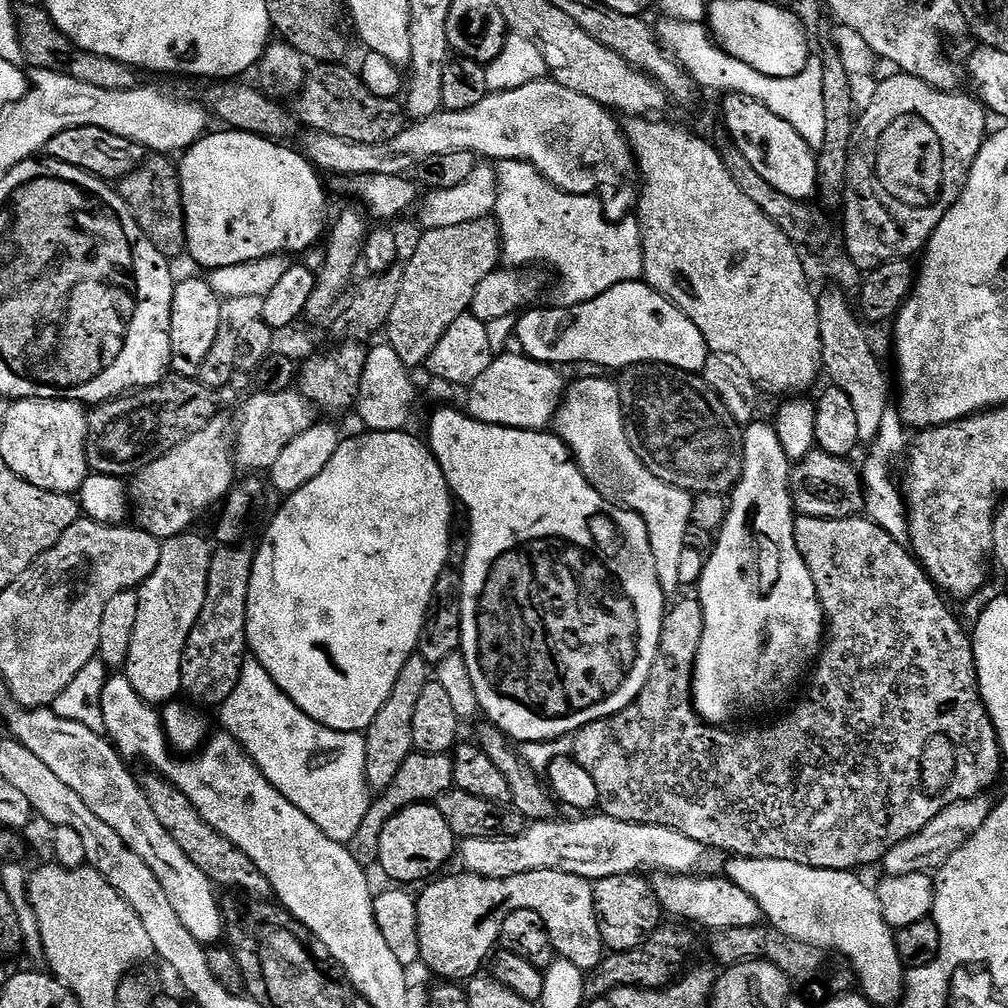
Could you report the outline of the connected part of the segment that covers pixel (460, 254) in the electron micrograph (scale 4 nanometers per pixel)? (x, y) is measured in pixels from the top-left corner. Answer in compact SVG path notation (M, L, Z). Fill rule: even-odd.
M495 219L429 228L423 234L425 236L417 242L408 265L402 268L398 302L394 302L394 310L390 310L386 325L387 343L392 345L400 361L412 370L429 359L446 330L469 311L478 282L498 268L498 225Z

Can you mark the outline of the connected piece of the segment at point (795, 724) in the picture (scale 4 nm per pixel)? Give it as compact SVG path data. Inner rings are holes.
M797 515L797 516L796 516L796 522L795 522L795 526L794 526L794 538L795 538L795 545L796 545L796 546L797 546L797 548L798 548L798 550L799 550L799 553L800 553L800 555L801 555L801 556L802 556L802 558L803 558L803 560L804 560L804 561L805 561L805 562L806 562L806 564L807 564L807 569L808 569L808 570L810 570L810 572L811 572L811 578L812 578L812 581L813 581L813 582L814 582L814 586L815 586L815 590L816 590L816 596L817 596L817 597L818 597L818 598L819 598L819 600L820 600L820 605L821 605L821 608L822 608L822 609L823 609L823 611L824 611L824 614L825 614L825 617L826 617L826 622L827 622L827 625L828 625L828 639L827 639L827 642L826 642L826 643L825 643L825 644L824 644L824 645L823 645L823 648L822 648L822 649L821 649L821 651L820 651L820 655L819 655L819 656L818 656L818 657L817 657L817 660L816 660L816 663L815 663L815 666L814 666L814 667L813 667L813 670L812 670L812 671L811 671L811 674L810 674L810 679L809 679L809 682L810 682L810 680L811 680L811 676L812 676L812 680L811 680L811 682L810 682L810 684L809 684L809 686L808 686L808 696L806 696L806 697L804 697L804 698L803 698L803 699L802 699L802 700L801 700L801 702L800 702L800 705L798 705L798 706L797 706L797 708L792 708L792 709L790 709L790 710L789 710L789 712L788 712L788 713L786 713L786 714L785 714L785 716L784 716L784 717L782 717L782 718L781 718L781 720L776 720L776 721L774 721L774 722L773 722L773 724L768 724L768 725L766 725L766 726L765 726L765 728L748 728L748 729L746 729L746 730L745 730L745 732L728 732L728 731L732 731L732 730L729 730L729 729L728 729L728 728L727 728L727 727L724 727L724 726L713 726L713 725L711 725L711 724L709 724L709 723L707 723L707 722L705 722L705 721L703 721L703 720L701 720L701 719L700 719L700 717L699 717L699 716L697 716L697 714L696 714L696 705L695 705L695 703L694 703L694 701L693 701L693 699L692 699L692 678L693 678L693 673L692 673L692 672L691 672L691 671L690 671L690 670L692 670L692 669L695 669L695 666L696 666L696 646L697 646L697 643L698 643L698 642L699 642L699 640L700 640L700 639L701 639L701 638L702 638L702 630L703 630L703 629L704 629L704 615L703 615L703 614L702 614L702 610L701 610L701 609L700 609L700 601L699 601L699 599L696 599L696 598L692 598L692 600L680 600L680 601L678 601L678 602L677 602L677 604L676 604L676 605L674 605L674 606L673 606L673 608L672 608L672 605L671 605L671 607L669 607L669 608L668 608L668 609L667 609L667 611L665 611L665 614L664 614L664 621L663 621L663 622L662 622L662 634L661 634L661 635L660 635L660 645L659 645L659 646L658 646L658 654L657 654L657 655L656 655L656 657L655 657L655 658L654 658L654 666L653 666L653 667L652 667L652 669L651 669L651 670L650 670L650 674L649 674L649 675L648 675L648 677L647 677L647 678L646 678L646 686L642 686L642 690L641 690L641 691L640 691L640 693L639 693L639 694L638 694L638 698L634 698L634 702L630 702L630 706L626 706L626 707L625 707L625 708L623 708L623 709L622 709L622 711L621 711L621 712L615 712L615 713L614 713L614 714L613 714L613 715L612 715L612 716L607 716L607 717L606 717L606 719L604 719L604 720L595 720L595 721L594 721L594 722L590 722L590 723L589 723L589 724L588 724L588 725L586 725L586 727L585 727L585 728L582 728L582 729L580 729L580 731L579 731L579 732L577 732L577 733L575 733L575 736L574 736L574 739L573 739L573 741L572 741L572 751L571 751L571 755L572 755L572 756L573 756L573 757L574 757L574 758L575 758L575 760L577 760L577 762L578 762L578 763L579 763L579 764L580 764L580 765L581 765L581 766L582 766L582 770L586 770L586 774L590 774L590 778L591 778L591 779L592 779L592 781L593 781L593 782L594 782L594 786L598 786L598 798L599 798L599 799L600 799L600 803L599 803L599 805L598 805L598 808L599 808L599 811L600 811L600 812L601 812L601 813L603 813L603 815L606 815L606 816L609 816L609 817L610 817L610 818L614 818L614 819L615 819L615 820L621 820L621 821L622 821L622 822L630 822L630 823L631 823L631 824L653 824L653 825L654 825L654 826L666 826L666 827L667 827L667 828L673 828L673 829L674 829L674 830L678 830L678 831L679 831L679 832L681 832L681 833L682 833L682 834L686 834L686 838L690 838L690 839L691 839L691 840L693 840L693 841L694 841L694 842L698 842L698 843L699 843L699 844L702 844L702 845L704 845L704 847L705 847L705 849L708 849L708 850L712 850L712 848L717 848L717 850L718 850L718 851L720 851L720 852L728 852L728 853L727 853L727 854L731 854L731 855L732 855L732 856L750 856L750 857L752 857L752 859L753 859L753 860L785 860L785 861L786 861L786 862L794 862L794 863L795 863L795 864L801 864L801 865L802 865L802 866L810 866L810 867L811 867L811 868L821 868L821 869L822 869L822 870L838 870L838 871L839 871L839 872L851 872L851 871L853 871L853 870L861 870L861 869L860 869L860 868L864 868L864 867L866 867L866 866L867 866L867 864L872 864L872 863L874 863L874 862L875 862L875 860L876 860L876 863L877 863L877 862L880 862L880 861L883 861L883 858L884 858L884 855L886 855L886 854L887 854L887 852L889 852L889 851L890 851L890 849L891 849L891 848L893 848L893 847L894 847L894 846L898 846L898 842L902 842L902 841L903 841L903 840L905 840L905 839L906 839L906 838L910 838L910 837L911 837L911 836L913 836L913 835L914 835L914 834L918 834L918 830L922 830L922 829L923 829L923 828L924 828L924 827L926 827L926 825L927 825L927 824L929 824L929 823L930 823L930 821L932 821L932 820L933 820L933 819L934 819L934 818L935 818L935 817L936 817L936 816L937 816L937 815L938 815L938 813L940 813L940 812L941 812L941 810L942 810L942 809L943 809L943 808L944 808L944 807L947 807L947 804L948 804L948 802L947 802L947 799L948 799L948 800L949 800L949 801L952 801L952 802L955 802L955 801L958 801L958 800L970 800L970 799L972 799L972 797L974 797L974 796L978 796L978 795L981 795L981 793L983 793L983 792L984 792L984 791L985 791L985 789L984 789L984 787L986 787L986 786L987 786L987 784L988 784L988 783L990 783L990 782L991 782L991 780L992 780L992 779L994 779L994 778L995 778L995 776L996 776L996 775L998 775L998 774L999 774L999 772L1000 772L1000 759L1002 759L1002 753L1001 753L1001 751L1000 751L1000 741L999 741L999 740L997 740L997 739L996 739L996 727L995 727L995 726L993 726L993 725L992 725L992 719L990 719L990 717L989 717L989 716L988 716L988 713L987 713L987 712L985 712L985 711L984 711L984 701L983 701L983 700L981 700L981 698L980 698L980 694L979 694L979 691L978 691L978 689L977 689L977 687L976 687L976 659L975 659L975 658L974 658L974 654L973 654L973 653L972 653L972 642L971 642L971 639L970 639L970 636L969 636L969 633L968 633L968 632L967 632L967 631L966 631L966 628L965 628L965 632L964 632L964 628L963 628L963 626L962 626L962 625L960 625L960 624L959 624L959 622L958 622L958 621L956 621L956 620L955 620L955 618L954 618L954 617L952 617L952 616L951 616L951 614L950 614L950 613L948 613L948 612L947 612L947 610L946 610L946 609L944 609L944 606L943 606L943 604L942 604L942 600L941 600L941 599L943 599L943 597L942 597L942 596L941 596L941 593L940 593L940 592L939 592L939 591L938 591L938 590L937 590L937 588L936 588L936 586L935 586L935 584L934 584L934 583L933 583L933 582L932 582L932 580L931 580L931 579L929 579L929 577L928 577L928 574L927 574L927 572L925 572L925 571L924 571L924 569L923 569L923 568L922 568L922 567L921 567L921 565L920 565L920 563L919 563L919 561L918 561L918 560L916 560L916 558L915 558L915 557L914 557L914 556L913 556L913 555L912 555L912 554L911 554L911 553L910 553L910 552L909 552L909 551L908 551L908 550L907 550L907 549L906 549L906 548L905 548L905 550L904 550L904 549L903 549L903 548L902 548L902 547L901 547L901 546L900 546L900 545L899 545L899 544L898 544L898 543L897 543L897 542L896 542L896 541L894 541L894 540L897 540L897 539L894 539L894 538L893 538L893 535L892 535L892 534L891 534L891 533L888 533L888 532L887 532L887 531L885 531L885 529L884 529L884 528L882 528L882 527L878 527L878 525L877 525L877 524L876 524L876 523L874 523L874 522L873 522L873 521L872 521L872 520L870 520L870 519L867 519L867 518L861 518L861 517L860 517L860 516L859 516L859 515L854 515L854 516L851 516L851 517L850 517L850 518L846 518L846 519L822 519L822 518L814 518L814 517L813 517L813 516L802 516L802 515ZM941 753L942 753L942 754L944 754L944 755L946 755L946 757L944 757L944 758L943 758L943 759L942 759L942 760L941 760L941 762L940 762L940 758L939 758L939 756L940 756L940 754L941 754ZM939 762L940 762L940 764L941 764L941 766L942 766L942 767L943 767L943 768L944 768L944 769L946 769L946 770L948 770L948 769L950 769L950 768L951 768L951 766L952 766L952 768L951 768L951 769L950 769L950 770L949 770L949 772L948 772L948 774L947 774L947 776L946 776L946 782L947 782L947 784L948 784L948 785L950 785L950 788L951 788L951 789L950 789L950 790L949 790L949 792L948 792L948 796L949 796L949 797L948 797L948 798L947 798L947 799L945 799L945 800L944 800L944 799L943 799L943 798L942 798L942 797L941 797L941 796L940 796L940 795L938 795L938 794L936 794L936 795L934 795L934 796L930 796L930 795L932 795L932 794L933 794L933 792L934 792L934 784L935 784L935 782L936 782L936 776L935 776L935 774L936 774L936 766L937 766L937 765L938 765L938 764L939 764Z

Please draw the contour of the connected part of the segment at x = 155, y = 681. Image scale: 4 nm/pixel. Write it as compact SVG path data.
M185 534L163 541L158 566L138 591L138 616L130 638L126 675L130 686L148 704L164 706L182 692L182 658L190 630L206 602L213 545L200 536Z

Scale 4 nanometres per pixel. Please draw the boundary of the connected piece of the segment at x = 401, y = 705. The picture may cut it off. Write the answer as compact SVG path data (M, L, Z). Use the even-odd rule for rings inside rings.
M414 654L402 666L402 674L398 674L398 682L394 682L394 690L390 690L390 698L378 710L374 722L366 730L368 742L368 759L366 761L366 784L373 788L373 793L386 791L390 782L398 774L400 764L412 755L412 726L414 722L414 706L418 706L418 697L424 687L430 683L430 664L423 656Z

